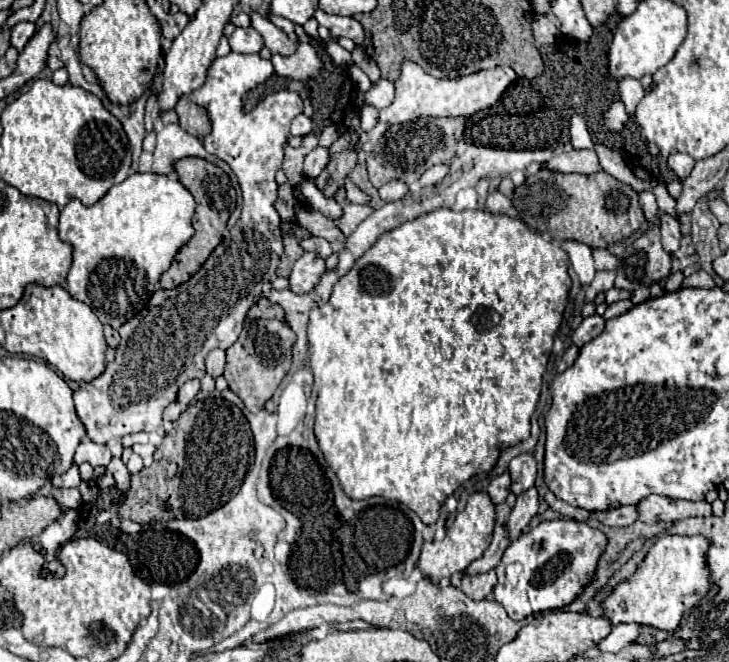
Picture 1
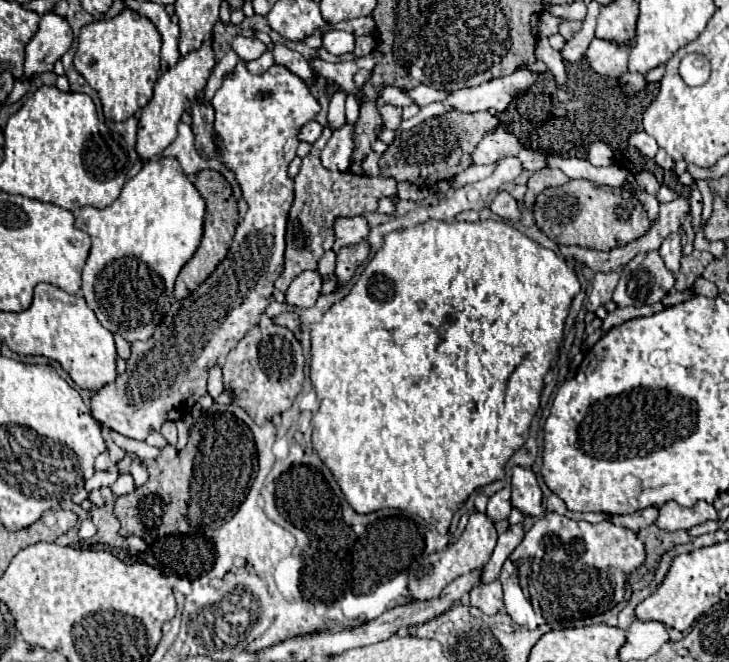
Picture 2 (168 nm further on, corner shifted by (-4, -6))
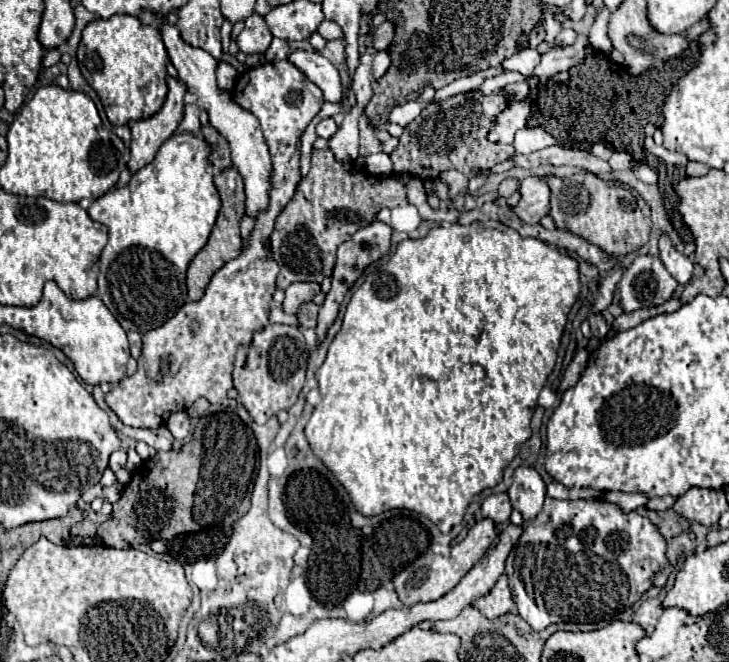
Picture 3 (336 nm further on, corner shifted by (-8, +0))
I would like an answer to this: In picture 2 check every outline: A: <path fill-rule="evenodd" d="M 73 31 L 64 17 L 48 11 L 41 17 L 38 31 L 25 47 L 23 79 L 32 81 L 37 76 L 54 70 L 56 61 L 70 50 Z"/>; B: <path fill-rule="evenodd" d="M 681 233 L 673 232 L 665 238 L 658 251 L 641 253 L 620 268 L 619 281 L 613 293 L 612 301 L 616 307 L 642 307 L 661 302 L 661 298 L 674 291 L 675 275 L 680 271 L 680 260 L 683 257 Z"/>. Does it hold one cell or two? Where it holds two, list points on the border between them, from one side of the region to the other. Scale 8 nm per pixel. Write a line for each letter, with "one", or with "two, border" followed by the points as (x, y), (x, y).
A: one
B: two, border (658, 251), (663, 264), (674, 275)

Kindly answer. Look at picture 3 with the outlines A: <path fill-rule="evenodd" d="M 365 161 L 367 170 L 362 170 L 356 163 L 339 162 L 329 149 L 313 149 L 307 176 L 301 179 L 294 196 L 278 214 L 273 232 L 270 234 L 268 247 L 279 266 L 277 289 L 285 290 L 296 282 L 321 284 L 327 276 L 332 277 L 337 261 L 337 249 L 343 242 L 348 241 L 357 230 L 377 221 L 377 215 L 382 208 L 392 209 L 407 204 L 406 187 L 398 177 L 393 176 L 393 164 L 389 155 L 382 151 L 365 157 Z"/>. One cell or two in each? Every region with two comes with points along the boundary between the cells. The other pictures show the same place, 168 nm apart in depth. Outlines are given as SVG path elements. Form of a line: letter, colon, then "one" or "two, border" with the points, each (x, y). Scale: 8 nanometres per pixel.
A: two, border (366, 171), (374, 175), (392, 175)

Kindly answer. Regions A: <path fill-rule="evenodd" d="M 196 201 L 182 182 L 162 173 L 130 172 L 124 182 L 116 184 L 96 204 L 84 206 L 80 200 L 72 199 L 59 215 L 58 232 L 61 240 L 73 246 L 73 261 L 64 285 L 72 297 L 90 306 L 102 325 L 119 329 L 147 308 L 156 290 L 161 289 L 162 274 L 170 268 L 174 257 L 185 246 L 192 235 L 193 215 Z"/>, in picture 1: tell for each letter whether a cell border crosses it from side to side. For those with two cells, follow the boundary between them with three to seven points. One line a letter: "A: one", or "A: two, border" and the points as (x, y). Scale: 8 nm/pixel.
A: one

